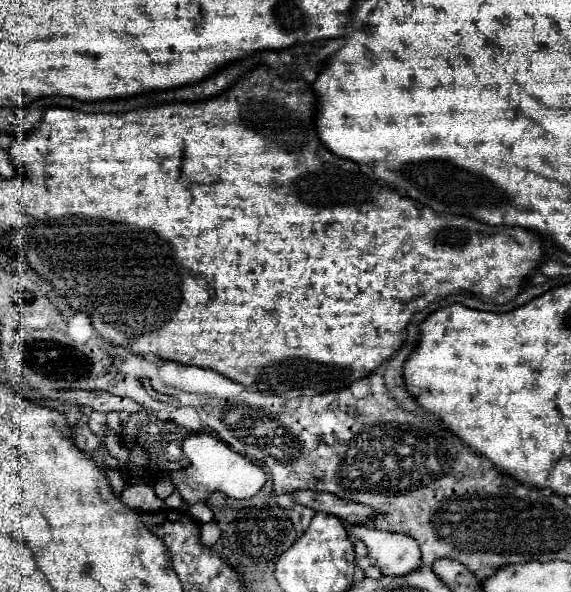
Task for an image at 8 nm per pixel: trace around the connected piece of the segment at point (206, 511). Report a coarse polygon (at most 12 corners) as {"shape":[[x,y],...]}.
{"shape":[[190,504],[186,510],[198,524],[212,522],[206,504]]}

